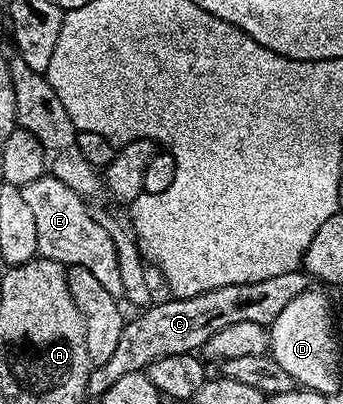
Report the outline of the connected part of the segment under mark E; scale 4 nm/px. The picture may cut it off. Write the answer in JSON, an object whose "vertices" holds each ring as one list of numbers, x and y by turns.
{"vertices":[[44,173,21,188,26,204,37,225,38,254,67,267,84,267,116,297,123,295,121,274,117,263,117,249,105,230,89,217,87,203,69,185,61,185,50,173]]}

